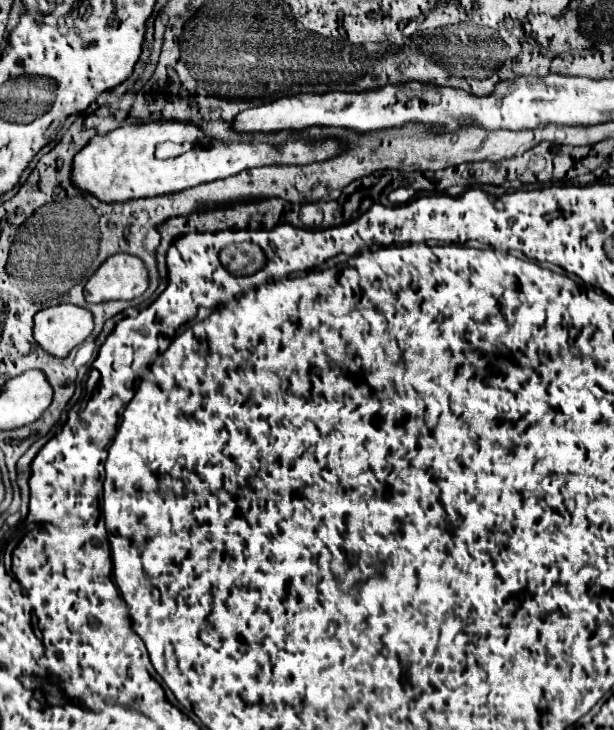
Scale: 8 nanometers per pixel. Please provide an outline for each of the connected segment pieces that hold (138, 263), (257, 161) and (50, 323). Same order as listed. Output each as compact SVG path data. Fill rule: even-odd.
M128 254L110 256L88 280L84 294L88 304L110 300L134 300L148 288L148 272L140 258Z
M128 124L104 136L94 136L74 156L70 180L78 190L92 194L100 202L116 204L174 194L198 184L234 176L256 166L282 162L308 164L312 160L326 160L328 156L336 156L336 152L342 152L338 142L322 142L312 146L304 142L290 142L278 150L268 144L218 144L194 124Z
M72 304L44 308L34 316L34 340L54 358L66 358L92 330L92 314Z

